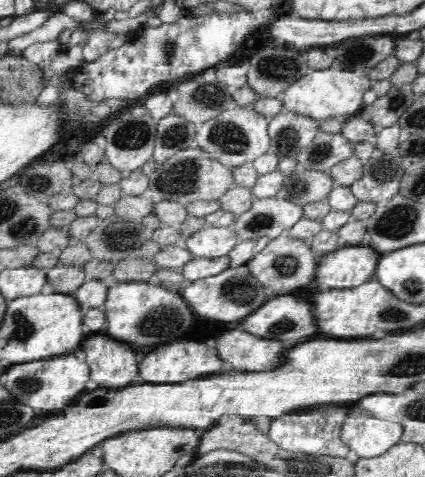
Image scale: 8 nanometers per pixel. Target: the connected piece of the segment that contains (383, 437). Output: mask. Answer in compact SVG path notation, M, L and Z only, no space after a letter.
M365 413L356 417L348 416L342 426L344 443L352 450L352 454L356 453L360 458L381 456L400 443L403 434L402 423Z

